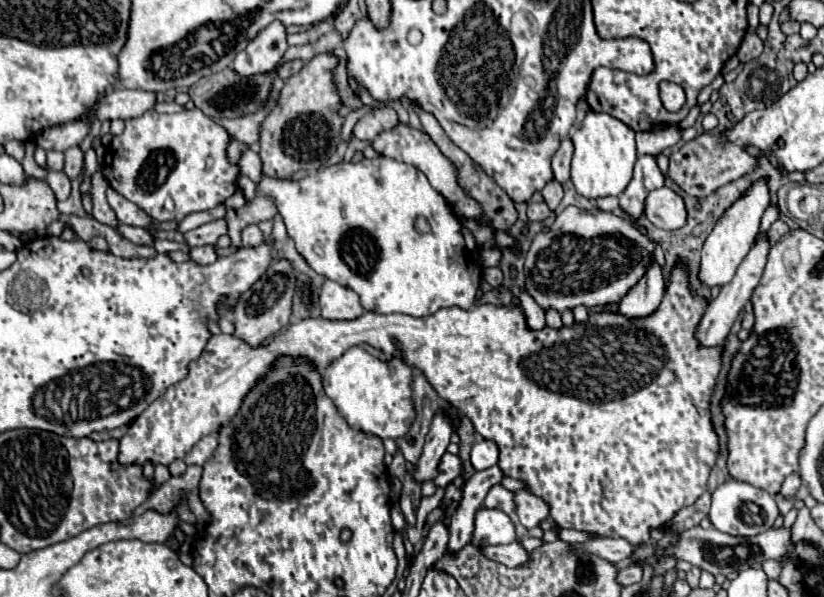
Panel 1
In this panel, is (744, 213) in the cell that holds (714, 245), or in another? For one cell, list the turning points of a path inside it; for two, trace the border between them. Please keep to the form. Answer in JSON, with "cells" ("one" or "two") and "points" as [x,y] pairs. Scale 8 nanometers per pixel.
{"cells":"one","points":[[731,237]]}

